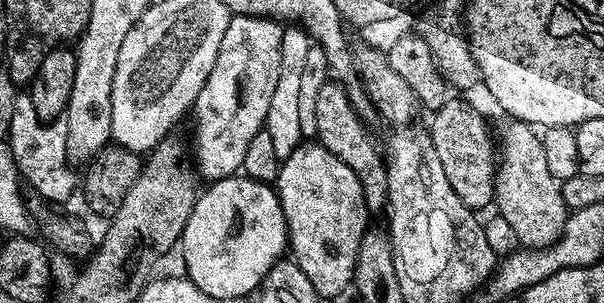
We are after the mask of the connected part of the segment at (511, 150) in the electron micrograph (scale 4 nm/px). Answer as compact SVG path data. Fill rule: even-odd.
M510 119L501 128L499 159L494 174L493 201L496 215L511 224L518 242L527 248L546 248L561 237L565 228L567 209L561 193L562 181L547 170L547 154L543 154L538 129L522 120Z

